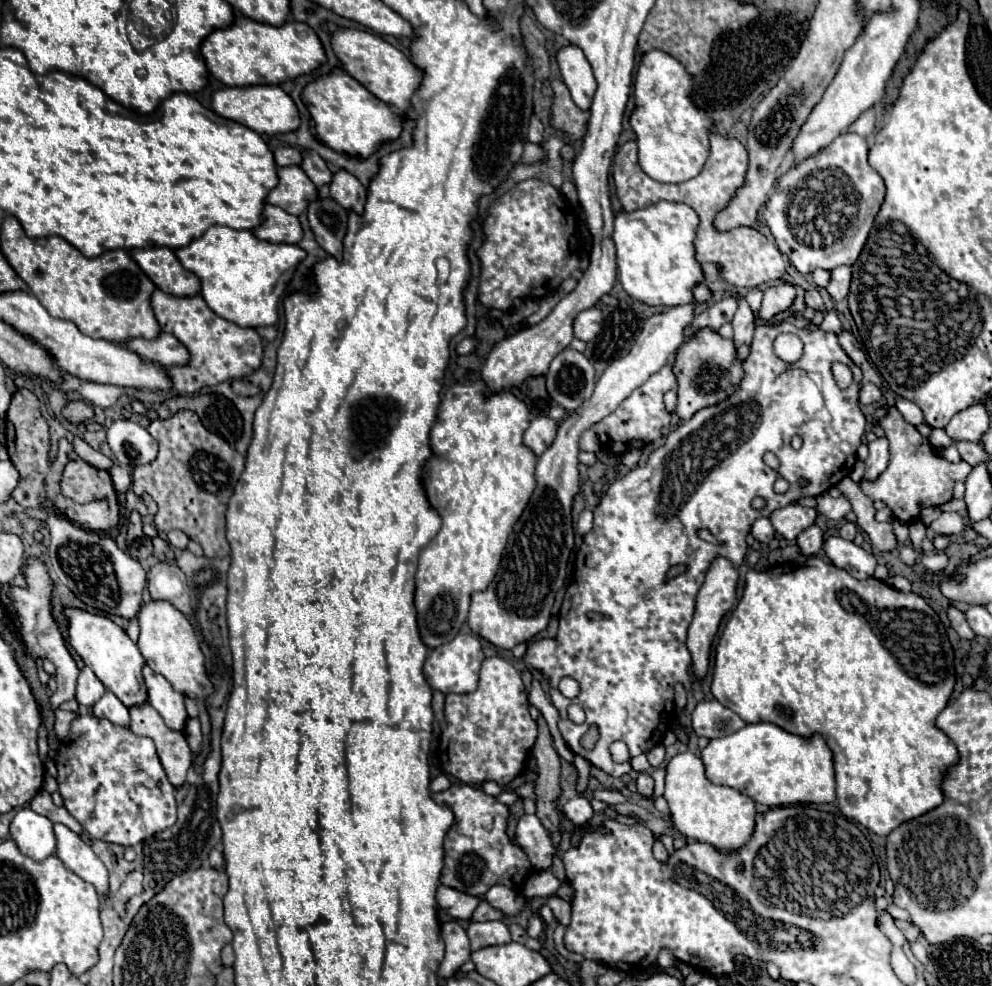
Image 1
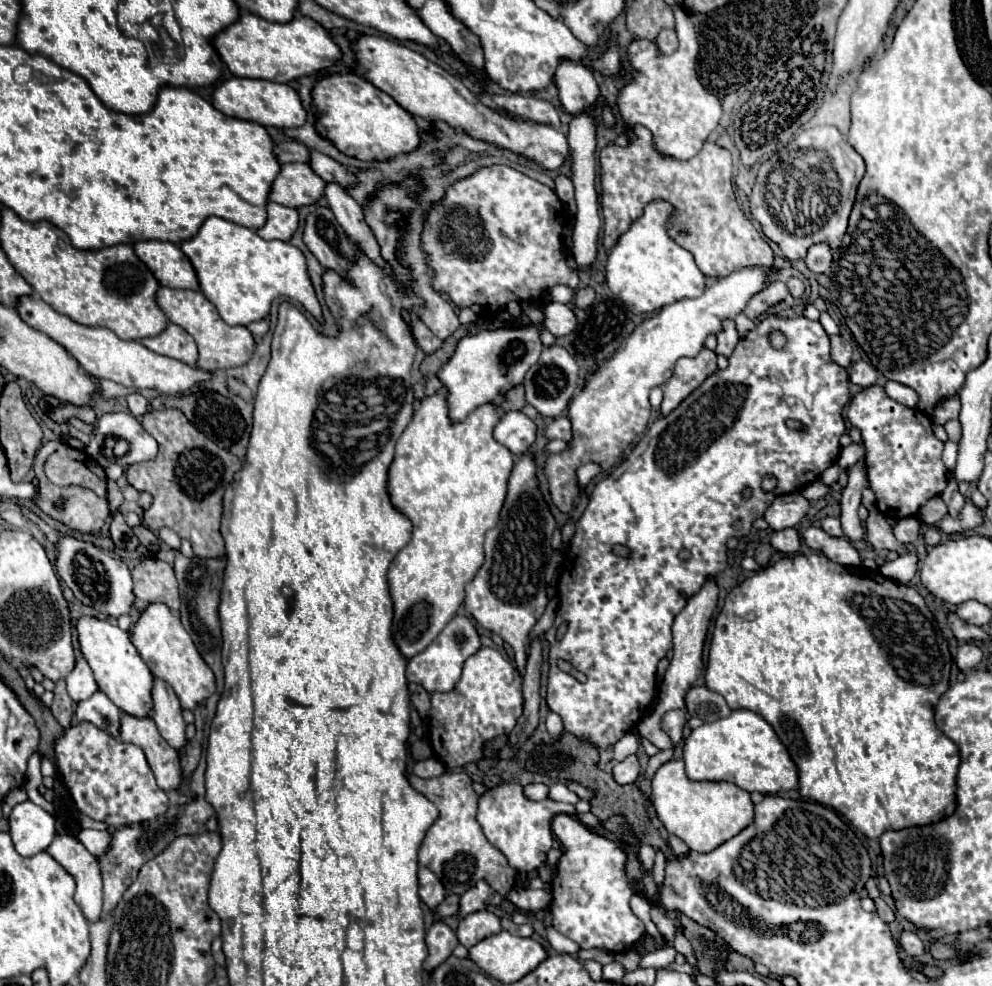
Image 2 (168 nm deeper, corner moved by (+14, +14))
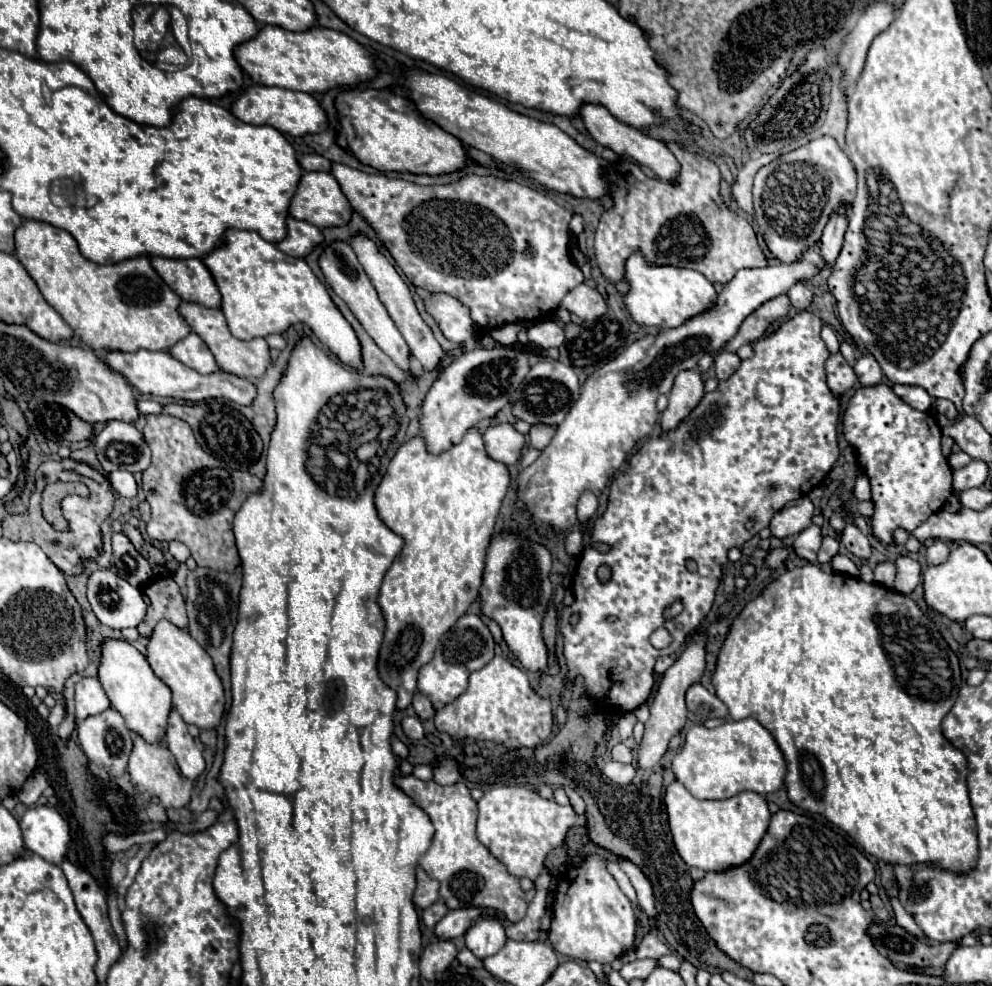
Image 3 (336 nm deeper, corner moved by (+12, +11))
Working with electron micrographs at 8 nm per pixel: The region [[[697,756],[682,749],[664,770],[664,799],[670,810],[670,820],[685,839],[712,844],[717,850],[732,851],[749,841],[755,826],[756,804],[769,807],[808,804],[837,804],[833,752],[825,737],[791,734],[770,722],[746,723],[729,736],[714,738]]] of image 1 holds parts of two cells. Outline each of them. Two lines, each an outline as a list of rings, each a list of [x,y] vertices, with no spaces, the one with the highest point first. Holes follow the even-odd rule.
[[[770,722],[746,723],[737,732],[708,744],[700,752],[707,778],[739,790],[755,803],[769,807],[837,804],[833,752],[821,734],[799,736]]]
[[[682,749],[667,762],[664,770],[664,799],[670,810],[670,820],[674,827],[685,839],[698,840],[706,844],[712,844],[717,850],[732,851],[741,848],[749,841],[755,826],[756,804],[749,796],[741,794],[739,790],[715,784],[707,778],[703,760],[699,755]]]

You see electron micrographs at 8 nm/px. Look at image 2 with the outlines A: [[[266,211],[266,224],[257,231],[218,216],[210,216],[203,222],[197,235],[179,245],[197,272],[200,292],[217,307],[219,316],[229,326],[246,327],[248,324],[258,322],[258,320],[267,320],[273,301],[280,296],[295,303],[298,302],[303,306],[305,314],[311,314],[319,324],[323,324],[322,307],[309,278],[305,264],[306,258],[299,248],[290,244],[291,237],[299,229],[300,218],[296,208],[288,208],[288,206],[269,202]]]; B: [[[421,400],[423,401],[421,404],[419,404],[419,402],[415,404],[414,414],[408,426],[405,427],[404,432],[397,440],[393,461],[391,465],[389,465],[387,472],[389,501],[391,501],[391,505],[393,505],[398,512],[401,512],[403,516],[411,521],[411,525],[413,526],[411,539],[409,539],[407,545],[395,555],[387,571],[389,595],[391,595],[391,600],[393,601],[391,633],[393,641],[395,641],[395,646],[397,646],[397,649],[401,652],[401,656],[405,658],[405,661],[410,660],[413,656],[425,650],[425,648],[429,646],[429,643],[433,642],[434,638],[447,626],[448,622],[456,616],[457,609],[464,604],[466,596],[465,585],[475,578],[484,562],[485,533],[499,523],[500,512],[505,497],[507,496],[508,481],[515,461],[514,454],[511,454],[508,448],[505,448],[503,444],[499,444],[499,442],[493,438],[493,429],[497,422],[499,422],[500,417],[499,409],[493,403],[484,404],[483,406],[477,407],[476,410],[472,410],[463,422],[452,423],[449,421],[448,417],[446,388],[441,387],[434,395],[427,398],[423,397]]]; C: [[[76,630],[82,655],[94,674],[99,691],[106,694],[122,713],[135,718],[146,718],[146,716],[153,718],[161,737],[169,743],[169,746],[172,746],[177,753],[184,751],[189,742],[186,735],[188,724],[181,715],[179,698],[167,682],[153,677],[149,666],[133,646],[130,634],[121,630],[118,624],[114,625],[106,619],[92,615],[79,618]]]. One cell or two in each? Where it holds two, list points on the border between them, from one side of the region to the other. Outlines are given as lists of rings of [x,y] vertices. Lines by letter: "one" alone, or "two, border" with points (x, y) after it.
A: two, border (256, 233), (264, 239), (280, 239), (289, 242)
B: one
C: two, border (156, 678), (151, 692), (152, 710), (150, 715)

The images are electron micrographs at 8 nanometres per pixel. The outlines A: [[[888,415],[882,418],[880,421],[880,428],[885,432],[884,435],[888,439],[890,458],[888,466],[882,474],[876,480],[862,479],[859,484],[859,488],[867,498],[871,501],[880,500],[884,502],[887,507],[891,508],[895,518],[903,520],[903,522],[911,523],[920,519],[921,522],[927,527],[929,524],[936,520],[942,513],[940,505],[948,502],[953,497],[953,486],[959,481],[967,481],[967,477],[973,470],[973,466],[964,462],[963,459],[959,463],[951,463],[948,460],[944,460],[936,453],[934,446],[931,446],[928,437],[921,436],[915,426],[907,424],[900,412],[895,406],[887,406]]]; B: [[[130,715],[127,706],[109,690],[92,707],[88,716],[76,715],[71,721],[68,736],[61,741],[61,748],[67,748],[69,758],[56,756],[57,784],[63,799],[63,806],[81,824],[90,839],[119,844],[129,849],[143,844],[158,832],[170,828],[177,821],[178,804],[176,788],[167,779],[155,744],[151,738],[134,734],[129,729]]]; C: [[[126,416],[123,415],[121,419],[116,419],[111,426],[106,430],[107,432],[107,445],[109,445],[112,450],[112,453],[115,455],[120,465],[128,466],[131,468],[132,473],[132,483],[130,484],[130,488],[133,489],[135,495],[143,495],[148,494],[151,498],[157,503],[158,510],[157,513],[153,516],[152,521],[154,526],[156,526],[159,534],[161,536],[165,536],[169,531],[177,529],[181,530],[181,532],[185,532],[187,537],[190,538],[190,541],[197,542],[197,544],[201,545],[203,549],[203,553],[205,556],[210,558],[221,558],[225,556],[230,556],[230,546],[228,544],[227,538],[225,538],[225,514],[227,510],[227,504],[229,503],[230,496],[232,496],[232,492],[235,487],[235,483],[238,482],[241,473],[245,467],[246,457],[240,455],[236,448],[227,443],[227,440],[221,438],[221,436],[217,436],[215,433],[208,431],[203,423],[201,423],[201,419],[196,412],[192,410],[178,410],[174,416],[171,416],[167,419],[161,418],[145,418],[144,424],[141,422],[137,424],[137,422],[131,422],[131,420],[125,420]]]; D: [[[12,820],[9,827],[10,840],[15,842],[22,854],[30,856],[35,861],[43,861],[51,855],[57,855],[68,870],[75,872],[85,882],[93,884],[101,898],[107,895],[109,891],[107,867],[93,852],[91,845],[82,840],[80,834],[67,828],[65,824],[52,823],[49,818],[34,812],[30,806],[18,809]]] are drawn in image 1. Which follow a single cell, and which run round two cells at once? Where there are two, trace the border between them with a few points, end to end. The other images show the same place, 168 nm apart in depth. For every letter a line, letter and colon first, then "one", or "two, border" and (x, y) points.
A: two, border (939, 507), (922, 504), (919, 507), (919, 518)
B: two, border (92, 714), (107, 718), (112, 723), (120, 726), (128, 727)
C: two, border (144, 424), (144, 429), (156, 442), (156, 456), (150, 462), (137, 463), (131, 468)
D: two, border (54, 823), (52, 827), (56, 854)

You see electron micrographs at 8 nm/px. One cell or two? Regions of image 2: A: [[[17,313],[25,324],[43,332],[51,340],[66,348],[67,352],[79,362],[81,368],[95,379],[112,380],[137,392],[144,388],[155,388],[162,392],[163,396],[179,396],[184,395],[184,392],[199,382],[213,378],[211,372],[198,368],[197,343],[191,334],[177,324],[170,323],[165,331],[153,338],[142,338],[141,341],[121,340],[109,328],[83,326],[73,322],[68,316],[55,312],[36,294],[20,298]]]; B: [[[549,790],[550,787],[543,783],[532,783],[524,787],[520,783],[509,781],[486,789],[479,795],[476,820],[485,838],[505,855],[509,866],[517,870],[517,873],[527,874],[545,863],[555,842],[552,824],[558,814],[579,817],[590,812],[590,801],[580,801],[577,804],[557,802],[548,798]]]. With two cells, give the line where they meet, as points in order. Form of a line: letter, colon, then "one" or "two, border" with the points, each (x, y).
A: two, border (139, 341), (158, 353), (174, 357), (190, 365), (195, 365)
B: two, border (524, 787), (523, 792), (531, 799), (540, 800), (545, 797), (547, 798)

